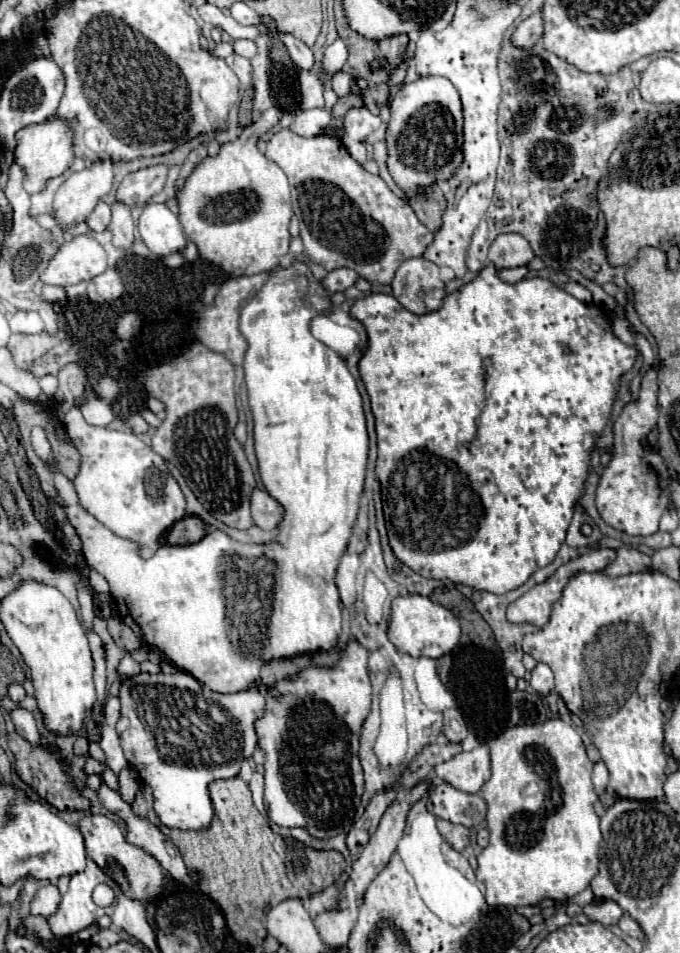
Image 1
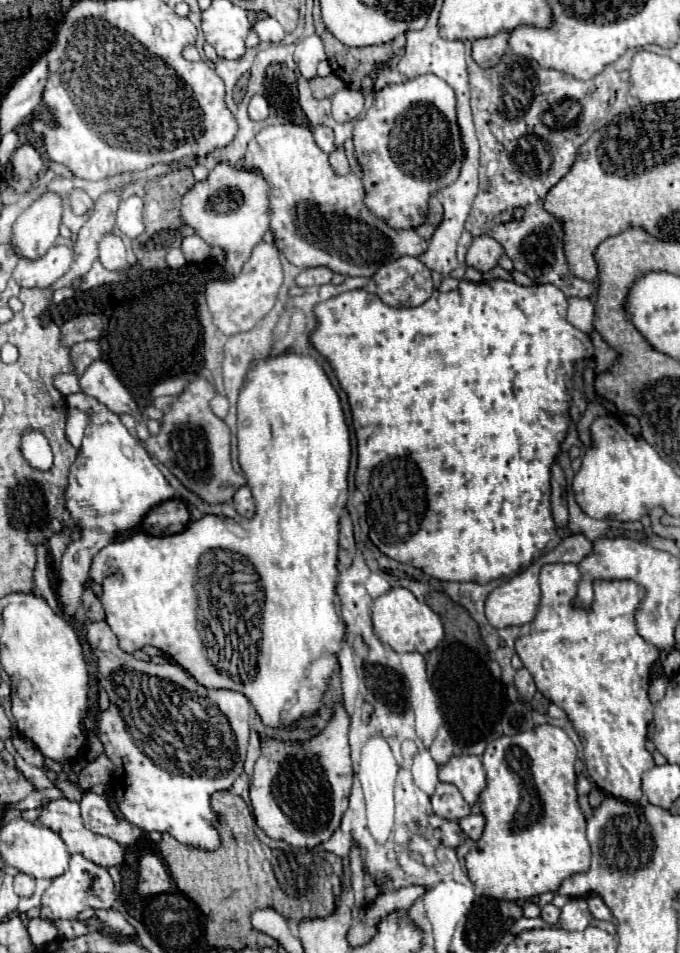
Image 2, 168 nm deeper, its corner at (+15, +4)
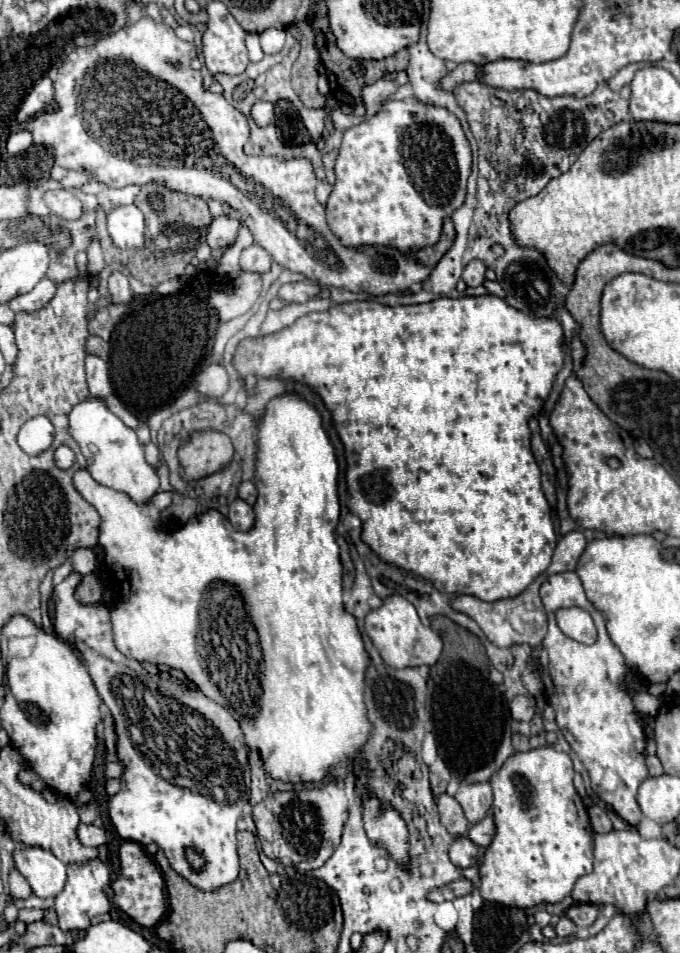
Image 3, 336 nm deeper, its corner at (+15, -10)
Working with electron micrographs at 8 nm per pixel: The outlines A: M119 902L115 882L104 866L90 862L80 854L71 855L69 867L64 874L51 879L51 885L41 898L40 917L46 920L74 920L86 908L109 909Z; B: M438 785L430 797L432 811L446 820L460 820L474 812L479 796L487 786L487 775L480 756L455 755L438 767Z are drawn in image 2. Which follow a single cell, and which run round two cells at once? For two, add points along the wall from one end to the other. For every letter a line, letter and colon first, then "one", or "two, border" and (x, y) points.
A: one
B: two, border (439, 781), (451, 783), (459, 791), (463, 799), (473, 806)

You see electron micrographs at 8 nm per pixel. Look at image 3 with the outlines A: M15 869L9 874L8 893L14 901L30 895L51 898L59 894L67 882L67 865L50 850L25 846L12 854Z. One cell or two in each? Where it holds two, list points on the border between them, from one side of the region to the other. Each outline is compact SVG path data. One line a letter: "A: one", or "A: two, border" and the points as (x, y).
A: two, border (15, 868), (26, 880), (33, 894)

